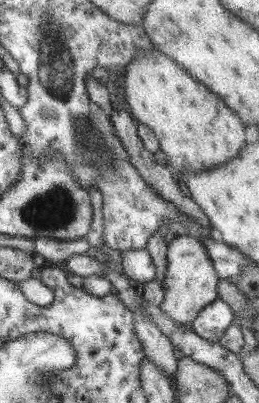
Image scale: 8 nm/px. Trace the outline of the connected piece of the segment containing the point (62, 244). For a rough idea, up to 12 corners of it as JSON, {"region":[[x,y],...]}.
{"region":[[45,236],[31,239],[42,264],[60,264],[85,253],[85,237],[72,242]]}

